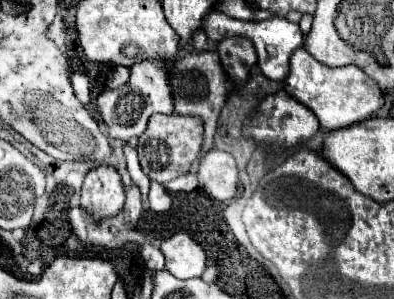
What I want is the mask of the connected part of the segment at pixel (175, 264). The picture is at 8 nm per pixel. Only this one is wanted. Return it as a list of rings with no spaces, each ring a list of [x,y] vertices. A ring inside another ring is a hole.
[[[175,233],[161,243],[165,255],[165,269],[179,279],[201,277],[205,271],[205,251],[189,237],[189,233]]]

